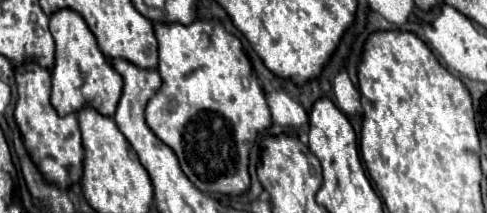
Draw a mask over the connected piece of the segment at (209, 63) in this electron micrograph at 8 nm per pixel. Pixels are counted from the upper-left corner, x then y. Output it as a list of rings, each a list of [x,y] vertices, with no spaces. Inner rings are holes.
[[[197,20],[191,26],[181,24],[155,24],[155,36],[159,42],[159,76],[163,86],[149,100],[145,108],[147,126],[155,136],[165,142],[177,156],[183,174],[201,190],[213,194],[239,196],[251,188],[249,176],[249,152],[257,136],[271,128],[271,112],[265,94],[255,74],[251,74],[251,62],[247,60],[239,38],[229,34],[219,20]],[[175,98],[177,110],[171,112],[167,102]]]

